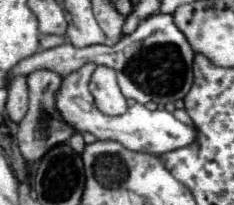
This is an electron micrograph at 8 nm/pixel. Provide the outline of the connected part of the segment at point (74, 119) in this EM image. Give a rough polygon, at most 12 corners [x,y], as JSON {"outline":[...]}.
{"outline":[[94,63],[66,75],[56,109],[80,133],[152,155],[186,147],[194,127],[140,103],[118,117],[90,103]]}

